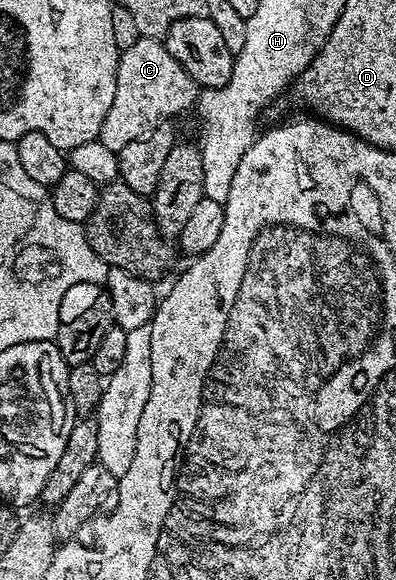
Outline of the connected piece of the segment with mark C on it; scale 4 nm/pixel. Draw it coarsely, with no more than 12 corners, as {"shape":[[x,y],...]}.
{"shape":[[160,39],[120,52],[99,141],[119,153],[201,88]]}

